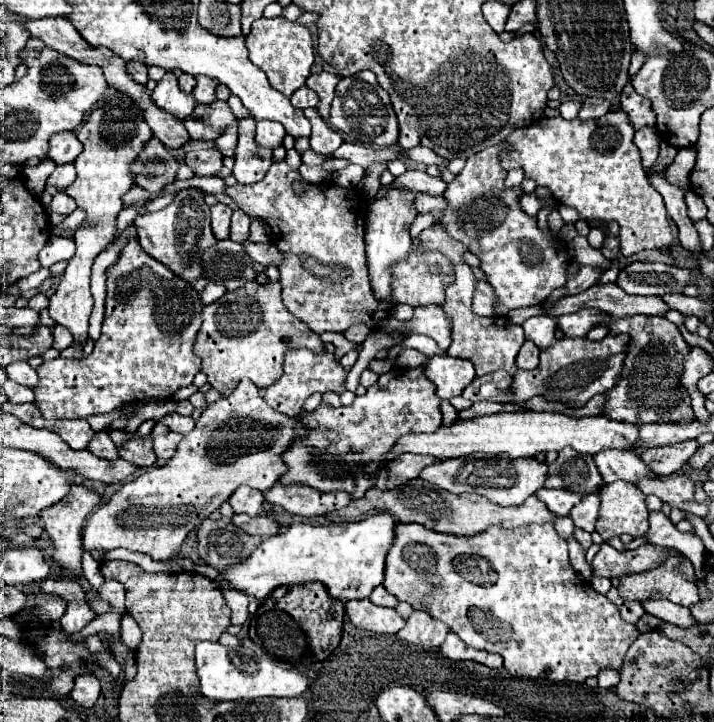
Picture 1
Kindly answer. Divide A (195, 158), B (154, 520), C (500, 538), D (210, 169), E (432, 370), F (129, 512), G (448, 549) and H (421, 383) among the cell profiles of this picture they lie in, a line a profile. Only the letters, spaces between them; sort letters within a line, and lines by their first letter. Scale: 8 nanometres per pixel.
A D
B F
C G
E
H

